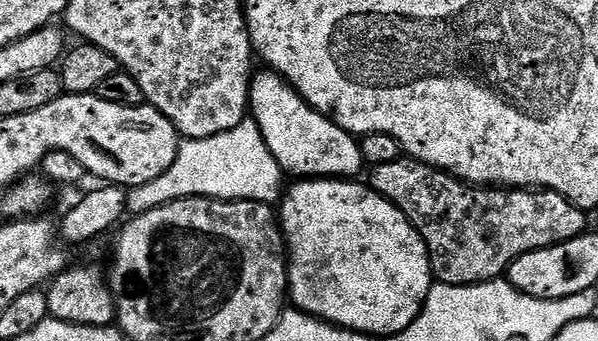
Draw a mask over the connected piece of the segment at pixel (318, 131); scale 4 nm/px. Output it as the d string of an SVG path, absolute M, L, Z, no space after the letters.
M263 69L251 80L251 102L249 104L249 115L255 124L261 129L265 137L265 145L269 153L277 161L280 172L295 177L334 177L344 181L350 180L359 170L364 170L365 164L363 154L359 148L359 139L351 135L345 129L341 129L327 115L322 115L317 109L313 109L302 99L299 92L287 82L283 76L276 71Z

